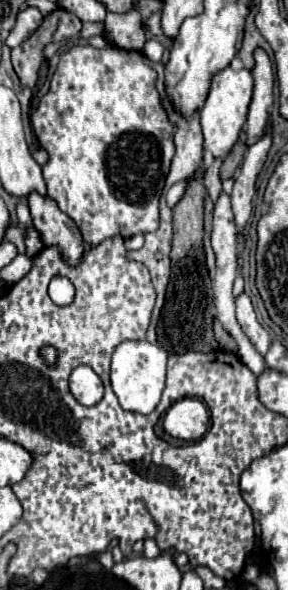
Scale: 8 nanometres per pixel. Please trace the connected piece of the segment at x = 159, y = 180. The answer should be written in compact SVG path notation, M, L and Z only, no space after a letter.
M77 45L71 47L69 51L65 51L61 55L59 67L51 79L51 89L49 93L41 99L39 107L31 114L31 125L36 135L39 145L49 153L49 161L43 165L43 177L47 181L47 195L51 199L57 201L59 209L63 213L67 213L79 227L83 239L87 245L97 247L101 245L101 241L109 239L109 237L123 237L129 239L133 235L139 233L151 233L159 227L159 197L165 185L165 173L169 171L169 163L171 157L175 153L173 147L173 125L167 119L165 109L161 107L161 99L159 93L155 89L155 71L143 63L143 55L141 53L133 53L133 51L123 51L123 49L115 49L115 47L105 47L105 49L97 49L91 45Z

